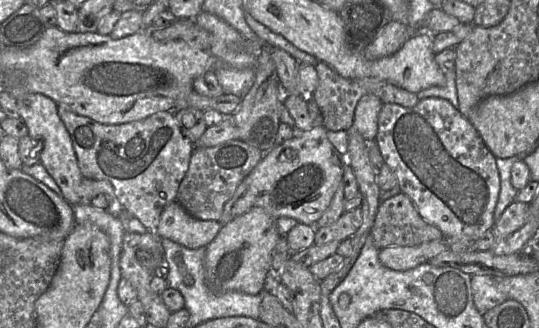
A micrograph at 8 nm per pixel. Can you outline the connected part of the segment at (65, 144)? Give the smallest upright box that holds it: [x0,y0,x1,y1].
[16,93,83,205]

